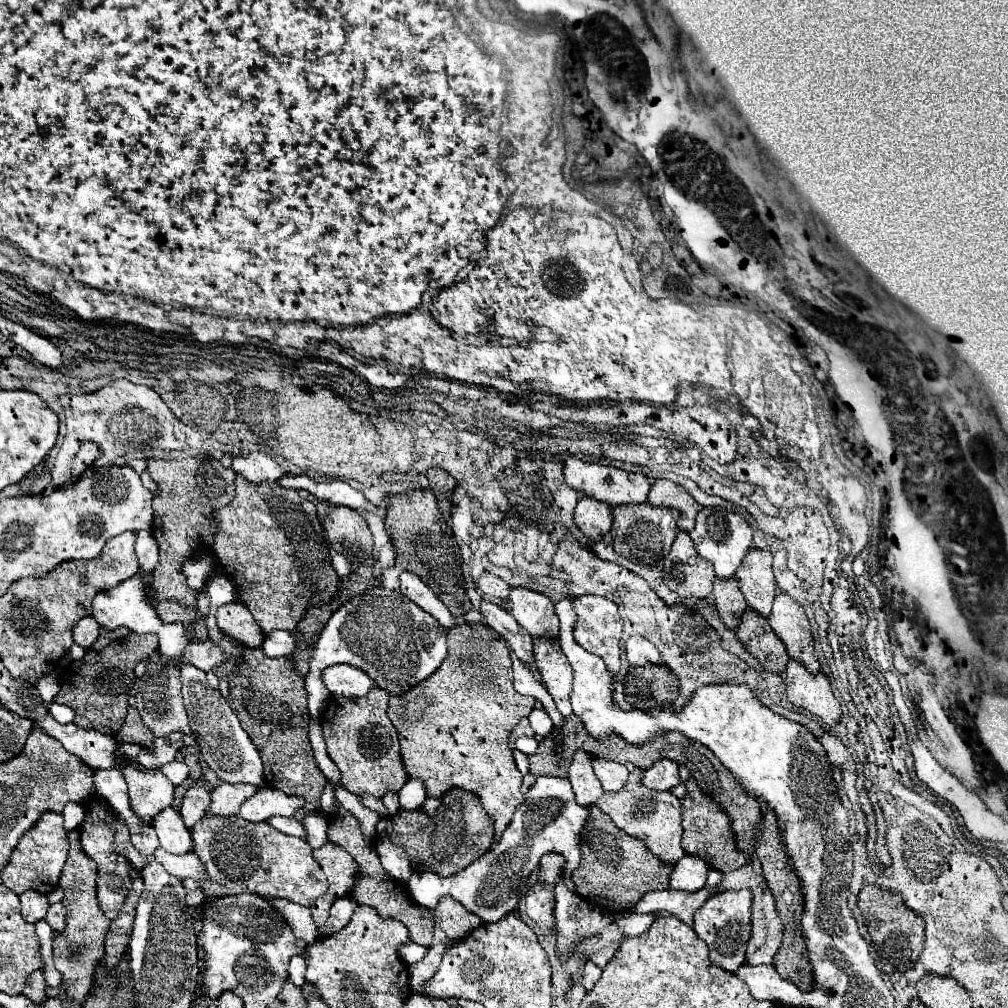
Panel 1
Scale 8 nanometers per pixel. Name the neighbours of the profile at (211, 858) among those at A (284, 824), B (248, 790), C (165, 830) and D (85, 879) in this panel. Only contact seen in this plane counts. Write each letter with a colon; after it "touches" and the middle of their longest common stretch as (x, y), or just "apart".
A: touches (284, 833)
B: touches (223, 815)
C: touches (190, 839)
D: apart

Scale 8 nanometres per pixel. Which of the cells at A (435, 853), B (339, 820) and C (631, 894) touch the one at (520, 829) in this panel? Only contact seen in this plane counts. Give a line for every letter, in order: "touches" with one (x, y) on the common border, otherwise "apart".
A: touches (458, 871)
B: touches (413, 899)
C: touches (580, 850)

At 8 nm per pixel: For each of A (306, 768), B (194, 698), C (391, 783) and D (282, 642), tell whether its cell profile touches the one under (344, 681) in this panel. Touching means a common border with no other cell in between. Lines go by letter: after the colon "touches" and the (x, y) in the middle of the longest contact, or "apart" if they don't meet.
A: apart
B: apart
C: touches (354, 697)
D: apart

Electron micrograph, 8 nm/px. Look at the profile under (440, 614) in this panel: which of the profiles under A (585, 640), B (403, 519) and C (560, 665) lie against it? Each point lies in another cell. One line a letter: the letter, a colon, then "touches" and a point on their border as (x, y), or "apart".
A: apart
B: touches (431, 589)
C: apart

